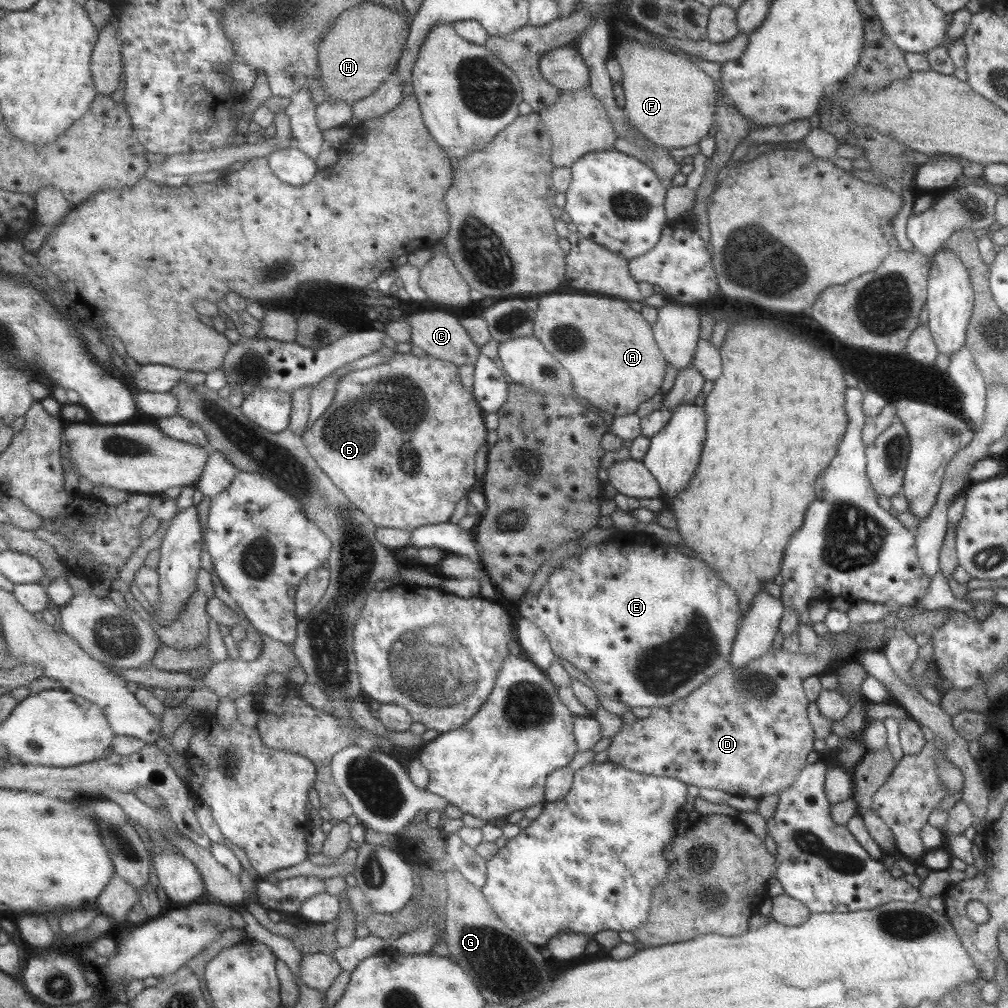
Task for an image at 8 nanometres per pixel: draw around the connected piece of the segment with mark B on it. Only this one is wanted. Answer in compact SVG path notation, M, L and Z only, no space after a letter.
M394 353L387 362L375 364L361 370L345 373L337 382L331 402L323 410L313 424L300 434L309 456L319 468L331 479L337 489L343 493L352 505L355 505L377 527L412 531L421 525L444 523L449 520L455 503L465 497L473 489L475 474L473 473L473 456L478 446L485 443L486 428L482 419L483 412L478 407L474 396L462 385L457 366L451 362L441 361L431 356L417 358L410 354Z

